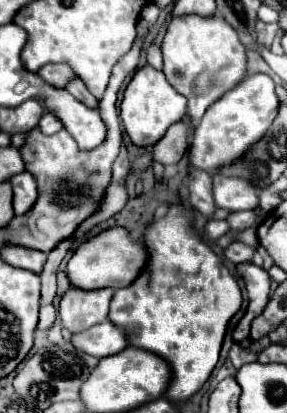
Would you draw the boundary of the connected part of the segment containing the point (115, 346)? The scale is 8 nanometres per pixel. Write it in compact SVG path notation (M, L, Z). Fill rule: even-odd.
M106 320L102 324L92 326L86 332L74 334L72 336L72 344L76 348L84 350L90 356L104 358L104 356L118 354L122 348L126 348L128 346L128 338L126 338L124 330L120 330L110 320Z

